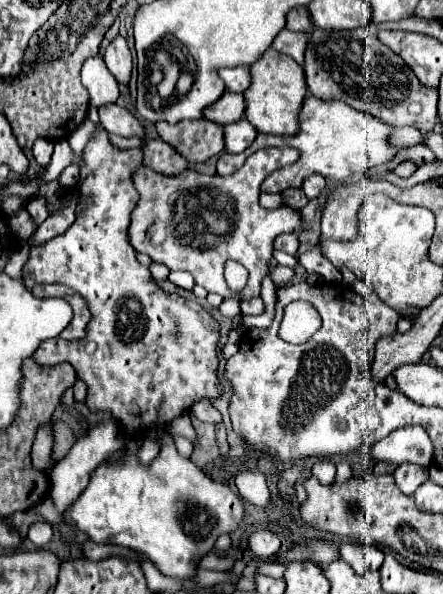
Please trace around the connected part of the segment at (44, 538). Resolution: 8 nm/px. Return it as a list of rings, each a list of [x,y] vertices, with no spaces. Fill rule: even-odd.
[[[34,523],[32,527],[30,527],[30,531],[28,531],[28,539],[36,545],[36,547],[44,547],[44,545],[48,545],[50,543],[50,539],[52,539],[52,529],[50,529],[50,525],[46,525],[46,523]]]

